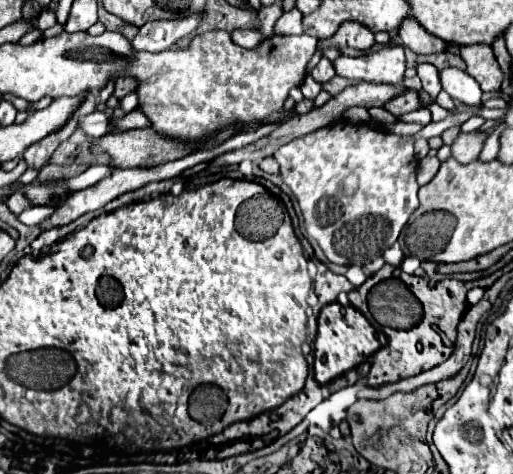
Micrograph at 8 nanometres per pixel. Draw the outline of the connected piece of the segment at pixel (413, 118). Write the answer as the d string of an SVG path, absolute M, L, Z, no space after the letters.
M420 108L420 110L414 110L414 112L408 112L404 116L400 116L402 122L418 122L422 126L430 124L432 122L432 116L430 116L430 110L428 108Z

